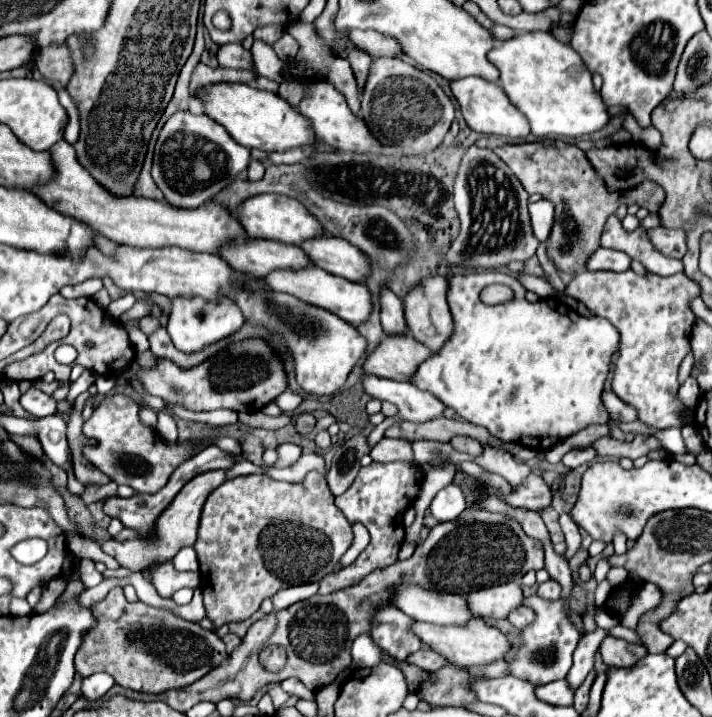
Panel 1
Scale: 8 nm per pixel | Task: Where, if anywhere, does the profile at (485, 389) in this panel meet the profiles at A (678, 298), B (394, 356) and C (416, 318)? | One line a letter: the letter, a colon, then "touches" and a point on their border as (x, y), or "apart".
A: touches (613, 326)
B: touches (418, 364)
C: touches (450, 314)

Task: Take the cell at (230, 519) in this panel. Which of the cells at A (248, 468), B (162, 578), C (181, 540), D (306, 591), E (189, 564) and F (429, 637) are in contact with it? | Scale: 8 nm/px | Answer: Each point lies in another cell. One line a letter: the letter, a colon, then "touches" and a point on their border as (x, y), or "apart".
A: touches (244, 475)
B: touches (200, 578)
C: touches (201, 509)
D: touches (295, 585)
E: touches (196, 557)
F: apart

